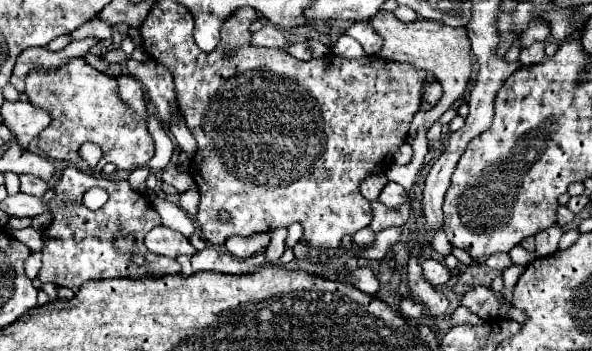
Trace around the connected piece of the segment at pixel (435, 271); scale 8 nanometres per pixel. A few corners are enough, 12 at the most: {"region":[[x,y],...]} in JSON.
{"region":[[436,259],[422,261],[422,275],[434,287],[450,279],[450,271]]}

